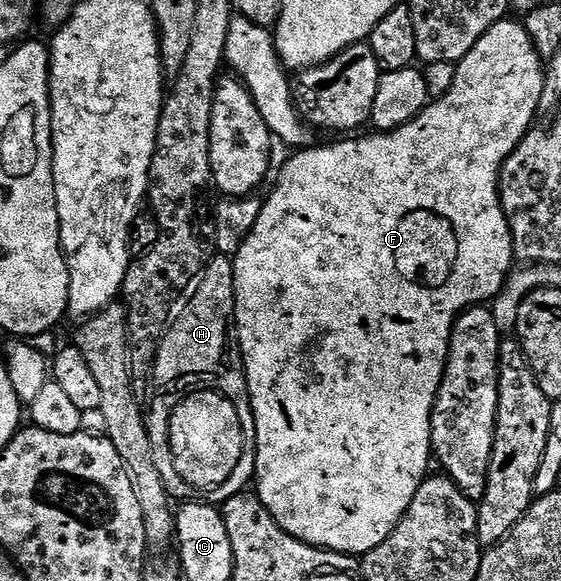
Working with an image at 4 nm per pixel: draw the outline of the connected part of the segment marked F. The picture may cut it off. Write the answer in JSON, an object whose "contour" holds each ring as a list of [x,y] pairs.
{"contour":[[[505,20],[495,22],[480,37],[478,44],[474,44],[474,48],[470,48],[470,52],[466,57],[461,62],[456,63],[454,85],[450,88],[450,92],[446,92],[446,96],[429,101],[418,117],[406,124],[402,124],[402,128],[398,128],[397,130],[371,132],[372,134],[366,135],[365,138],[348,136],[345,137],[348,138],[345,142],[332,142],[329,146],[313,144],[307,148],[297,149],[293,153],[296,155],[281,168],[280,175],[276,178],[276,187],[269,192],[268,199],[266,197],[263,199],[260,211],[258,212],[258,221],[254,224],[254,228],[250,228],[250,236],[246,236],[246,240],[240,245],[238,252],[232,258],[232,267],[234,268],[234,296],[236,297],[236,328],[234,333],[236,341],[240,344],[240,354],[244,358],[246,384],[248,385],[250,404],[254,412],[254,428],[256,429],[256,440],[254,443],[256,486],[254,486],[254,493],[262,500],[262,504],[266,504],[270,516],[274,516],[276,523],[290,536],[294,536],[311,546],[316,546],[320,550],[333,550],[339,554],[349,556],[363,556],[368,554],[374,548],[378,548],[378,544],[382,544],[382,540],[386,540],[386,536],[390,536],[390,532],[394,532],[394,528],[402,520],[404,513],[410,508],[410,500],[414,500],[414,492],[418,492],[418,488],[423,484],[424,479],[429,477],[430,469],[428,470],[428,461],[431,463],[434,458],[432,453],[432,409],[436,403],[436,397],[442,384],[444,369],[448,363],[448,345],[450,344],[450,336],[452,335],[456,319],[472,306],[482,306],[491,303],[493,298],[497,298],[500,294],[500,289],[504,286],[505,280],[508,279],[508,275],[514,269],[512,233],[510,232],[510,224],[506,220],[506,212],[500,203],[500,170],[503,168],[505,160],[514,152],[514,148],[518,148],[520,141],[528,135],[529,130],[533,129],[535,122],[532,121],[538,118],[545,69],[545,63],[542,61],[540,53],[534,48],[534,44],[526,32],[523,21],[516,20],[516,22],[511,22],[511,20]]]}

